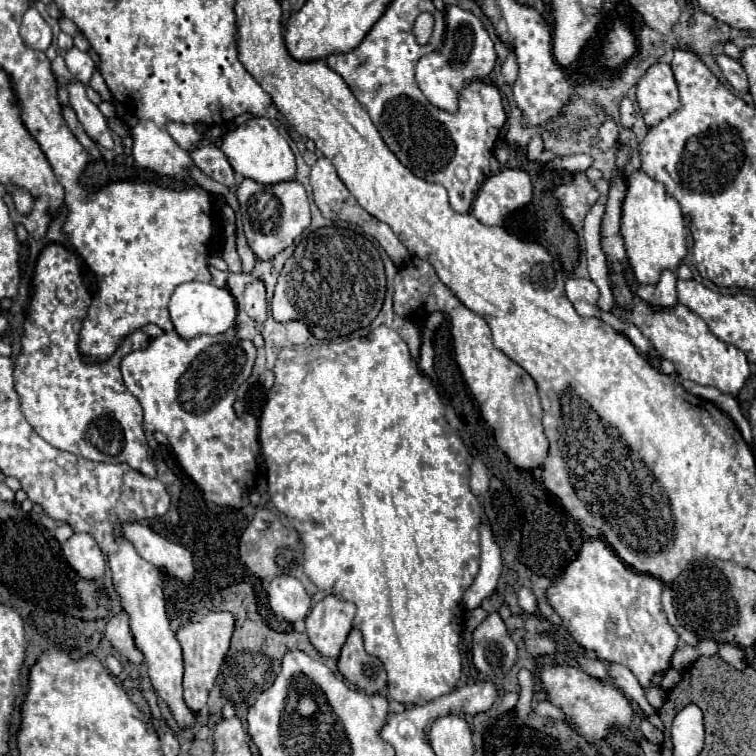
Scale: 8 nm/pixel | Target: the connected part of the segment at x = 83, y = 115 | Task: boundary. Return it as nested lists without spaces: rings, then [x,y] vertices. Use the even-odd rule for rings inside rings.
[[[71,80],[67,84],[67,92],[69,92],[69,104],[77,112],[77,118],[83,124],[83,128],[87,130],[87,134],[97,144],[101,144],[105,148],[113,148],[113,140],[111,140],[111,134],[107,128],[107,120],[103,118],[99,108],[87,98],[85,86],[77,80]]]

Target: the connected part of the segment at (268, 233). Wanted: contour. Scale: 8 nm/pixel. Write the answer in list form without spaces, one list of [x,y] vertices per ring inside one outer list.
[[[245,178],[243,184],[237,188],[237,198],[243,212],[243,226],[245,238],[249,248],[255,252],[257,258],[273,258],[287,246],[295,242],[303,234],[303,230],[311,224],[311,212],[307,202],[307,192],[301,182],[277,182],[277,184],[259,184],[251,178]]]

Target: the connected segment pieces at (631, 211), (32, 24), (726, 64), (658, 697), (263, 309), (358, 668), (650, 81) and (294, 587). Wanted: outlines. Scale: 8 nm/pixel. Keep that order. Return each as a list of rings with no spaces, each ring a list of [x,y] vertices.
[[[641,170],[625,172],[625,202],[621,206],[621,236],[633,276],[639,284],[657,282],[661,270],[675,270],[687,254],[687,230],[679,204],[665,194],[665,188]]]
[[[31,6],[21,22],[21,38],[33,50],[47,50],[51,44],[51,28],[41,18],[35,6]]]
[[[719,54],[719,56],[715,56],[715,62],[721,68],[721,72],[727,78],[727,82],[735,90],[739,90],[739,92],[747,92],[749,90],[749,86],[747,86],[747,74],[745,74],[743,66],[737,60],[733,60],[733,58],[725,56],[725,54]]]
[[[657,686],[657,688],[647,688],[647,702],[655,708],[655,710],[659,710],[661,706],[663,706],[663,702],[665,702],[665,692]]]
[[[253,280],[245,288],[245,312],[257,322],[267,320],[267,300],[265,300],[263,280]]]
[[[357,628],[347,636],[339,656],[339,672],[367,694],[377,694],[387,686],[387,674],[377,658],[369,656],[363,648],[363,638]]]
[[[657,62],[637,82],[637,104],[647,126],[655,126],[679,108],[677,84],[669,64]]]
[[[293,576],[273,578],[273,582],[269,582],[267,594],[275,616],[285,618],[287,622],[303,620],[311,608],[311,598],[307,596],[303,584]]]

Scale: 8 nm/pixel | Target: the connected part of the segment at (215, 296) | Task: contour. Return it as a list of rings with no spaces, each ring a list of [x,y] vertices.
[[[187,282],[187,284],[177,286],[169,302],[169,312],[171,312],[171,322],[177,334],[185,340],[201,336],[201,334],[209,334],[209,336],[223,334],[229,328],[233,328],[237,322],[237,304],[231,292],[225,288],[217,288],[215,284],[205,284],[205,282]]]

